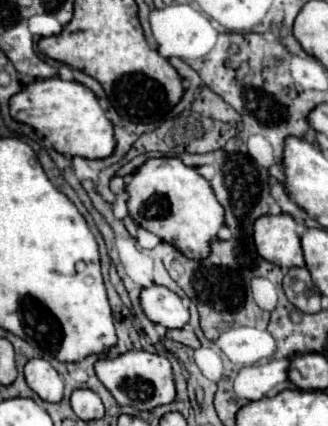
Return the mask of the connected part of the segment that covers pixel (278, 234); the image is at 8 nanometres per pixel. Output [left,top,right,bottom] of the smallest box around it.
[254,214,304,268]

